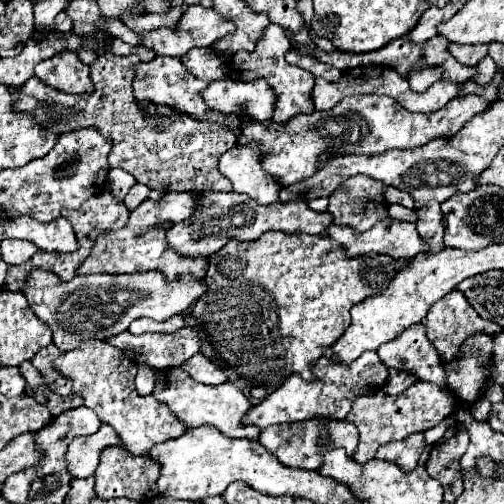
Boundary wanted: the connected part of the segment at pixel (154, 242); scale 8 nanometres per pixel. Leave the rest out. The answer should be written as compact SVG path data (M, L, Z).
M167 192L159 200L143 200L129 216L129 222L121 230L113 230L109 234L101 234L95 240L95 246L87 260L77 270L79 274L133 274L133 272L165 272L167 280L175 280L177 276L185 276L189 272L191 276L197 276L197 280L205 278L207 260L185 260L185 256L177 256L169 244L165 244L167 230L163 224L177 224L181 220L187 220L197 212L199 208L199 196L193 192Z

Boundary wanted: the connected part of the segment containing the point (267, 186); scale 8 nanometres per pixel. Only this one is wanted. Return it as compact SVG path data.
M255 144L235 146L229 152L221 154L219 172L231 180L235 192L243 192L253 198L257 204L271 204L277 200L279 184L263 172L261 152Z

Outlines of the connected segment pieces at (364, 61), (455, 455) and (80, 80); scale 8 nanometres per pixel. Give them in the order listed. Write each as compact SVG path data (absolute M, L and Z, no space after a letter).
M435 36L423 44L411 44L409 40L405 38L397 38L397 40L391 40L385 48L379 48L377 52L365 52L365 54L349 54L349 52L333 52L333 54L327 54L323 50L315 50L313 54L315 58L321 58L323 62L329 62L331 66L339 68L339 70L349 70L349 68L355 68L355 66L377 66L377 64L385 64L397 72L401 72L401 76L409 78L409 72L415 68L415 66L431 66L431 68L441 68L443 70L443 76L441 80L449 80L449 82L467 82L469 78L473 78L477 74L475 68L469 68L469 66L463 66L463 64L457 64L457 60L453 60L451 52L449 52L449 42L441 36Z
M453 424L443 440L439 440L427 460L427 472L429 476L437 478L445 490L443 500L455 502L459 494L463 492L463 478L459 472L459 460L465 454L465 448L469 446L469 434L461 424Z
M61 52L41 62L37 68L37 78L67 94L93 92L89 66L85 66L73 52Z

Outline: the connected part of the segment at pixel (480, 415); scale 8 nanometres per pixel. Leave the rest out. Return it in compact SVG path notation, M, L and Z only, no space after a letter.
M481 397L478 399L471 409L471 414L475 420L479 422L486 422L489 418L489 412L491 411L491 402Z

